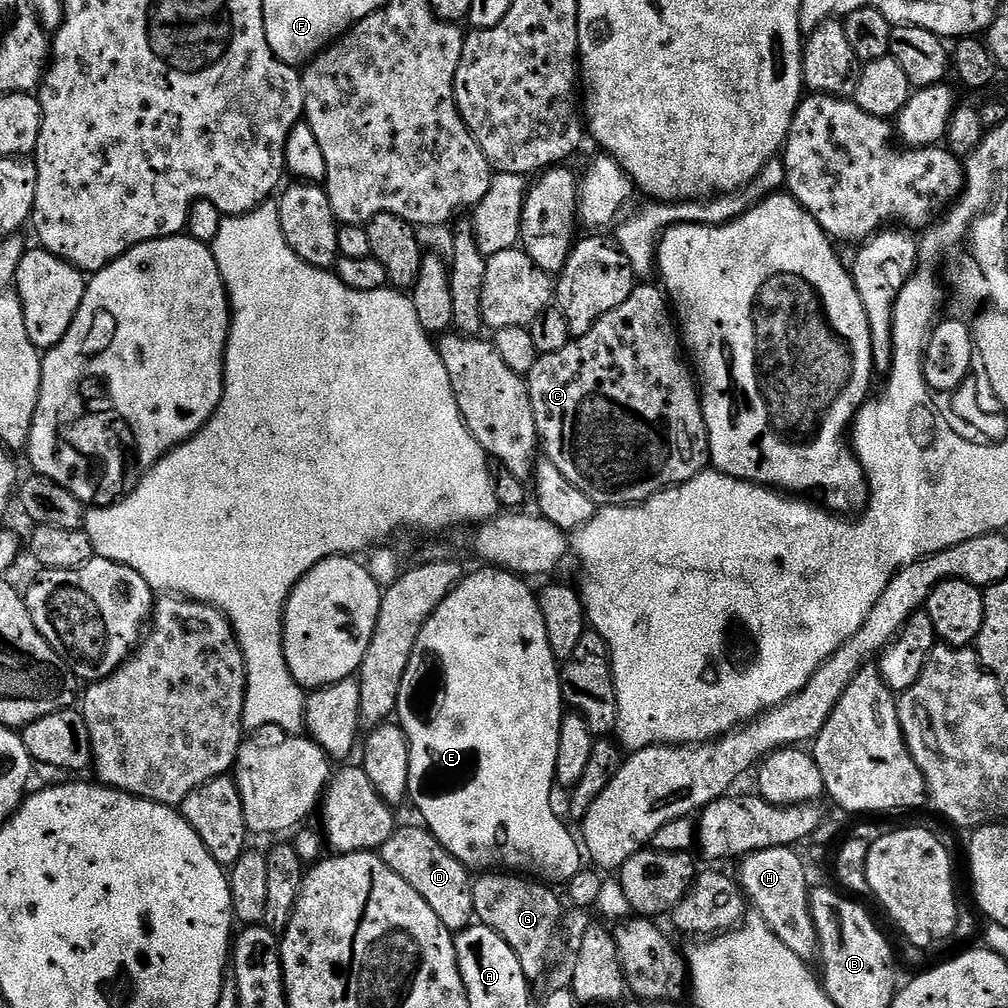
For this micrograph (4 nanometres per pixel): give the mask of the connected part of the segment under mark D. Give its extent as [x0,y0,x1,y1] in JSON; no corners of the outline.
[378,827,474,934]

